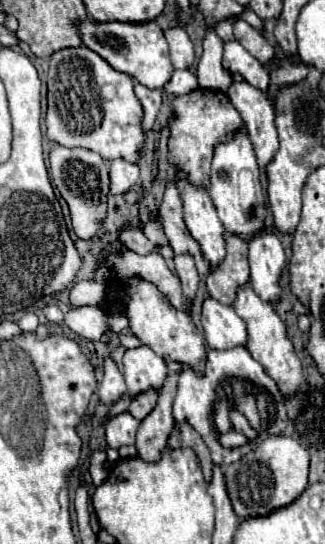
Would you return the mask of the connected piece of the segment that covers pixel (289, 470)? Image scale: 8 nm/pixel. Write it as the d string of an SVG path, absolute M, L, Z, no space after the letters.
M269 435L251 453L227 465L225 469L227 493L239 519L267 515L269 511L289 505L307 487L309 473L309 451L289 435Z

